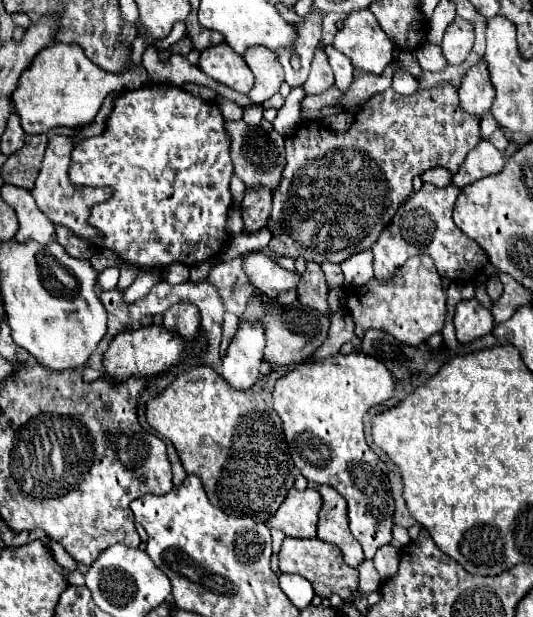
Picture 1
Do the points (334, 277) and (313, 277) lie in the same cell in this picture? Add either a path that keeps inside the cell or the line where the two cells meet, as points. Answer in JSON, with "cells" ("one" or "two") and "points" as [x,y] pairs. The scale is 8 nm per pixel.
{"cells":"two","points":[[321,265],[329,289]]}

